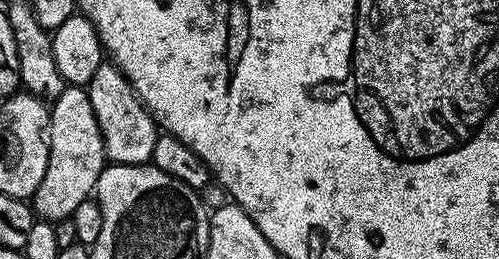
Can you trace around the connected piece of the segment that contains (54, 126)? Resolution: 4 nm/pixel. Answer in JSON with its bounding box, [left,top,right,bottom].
[33,86,109,222]

